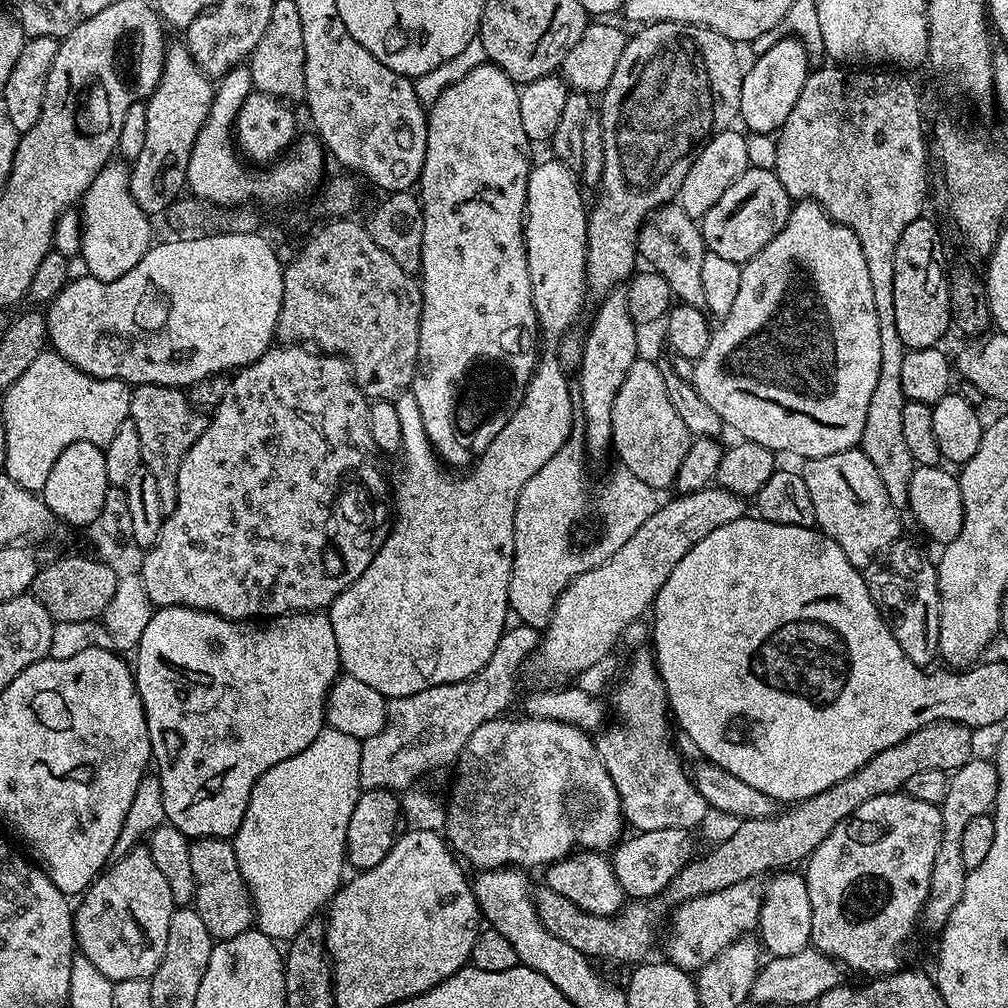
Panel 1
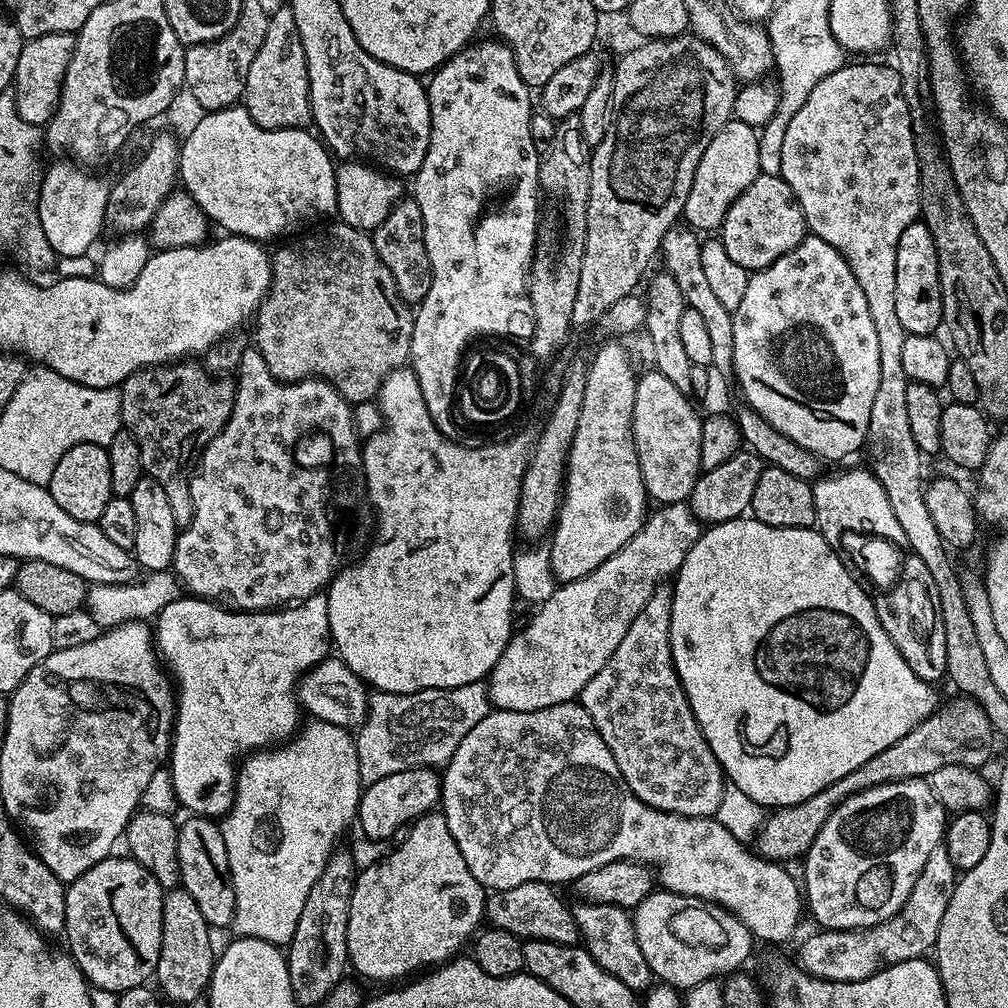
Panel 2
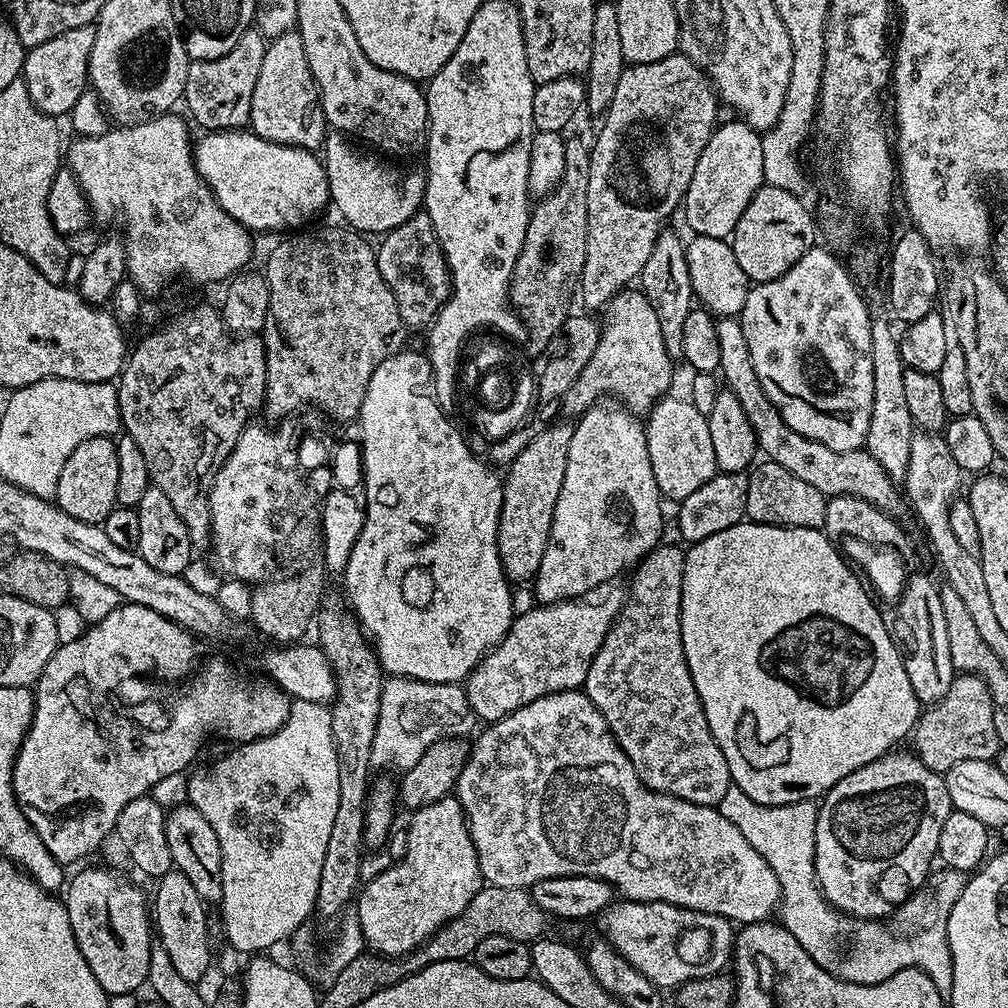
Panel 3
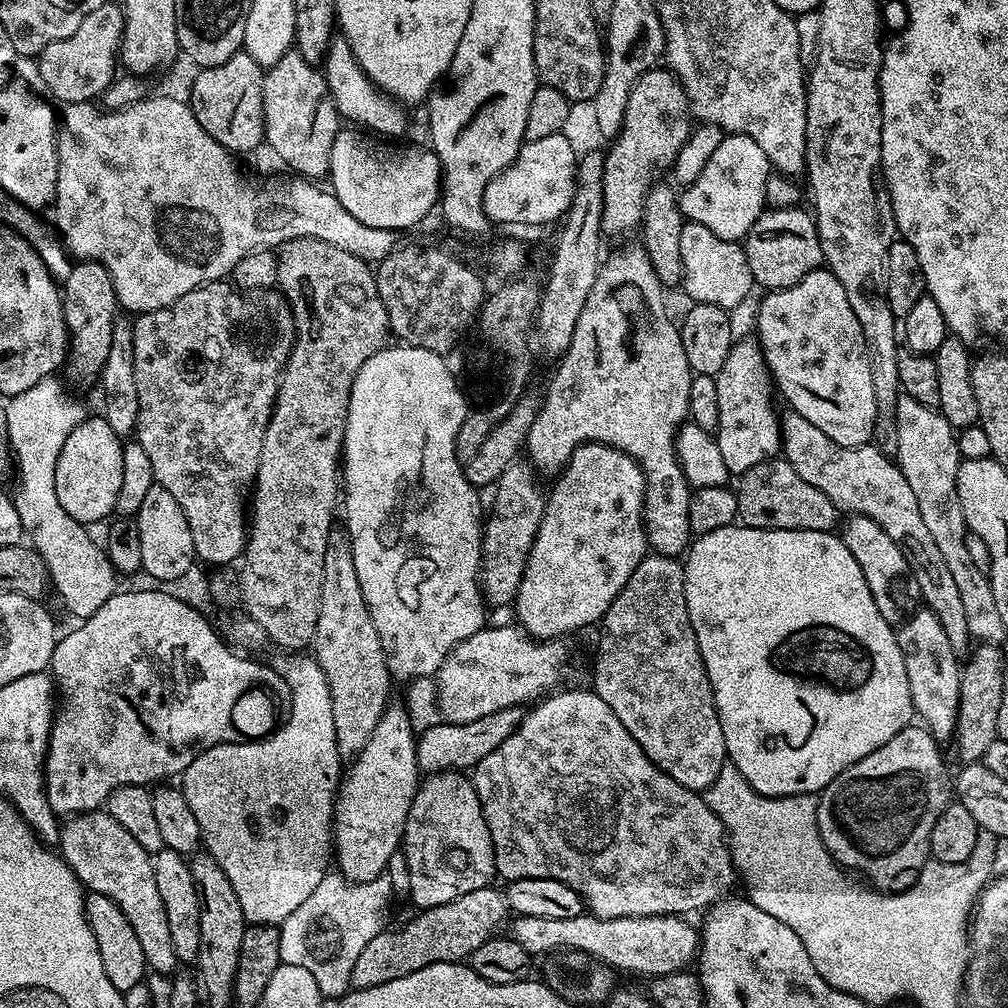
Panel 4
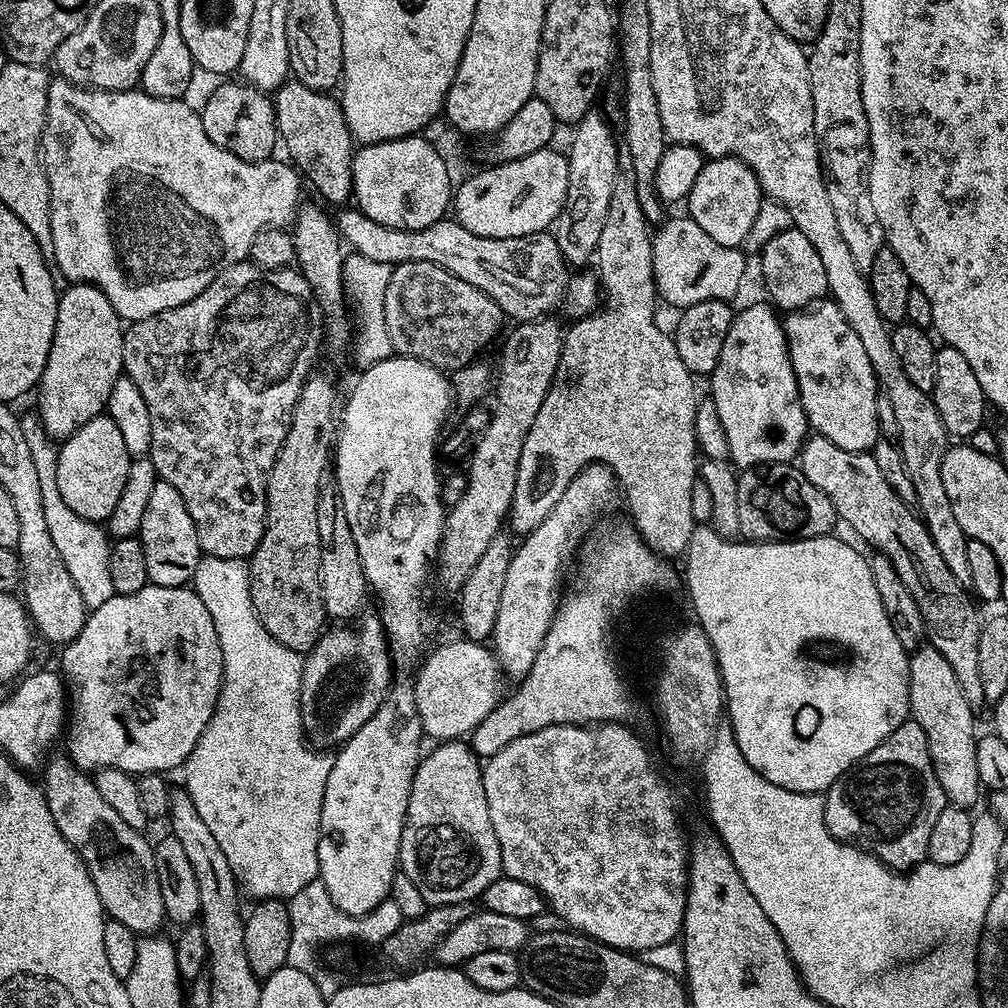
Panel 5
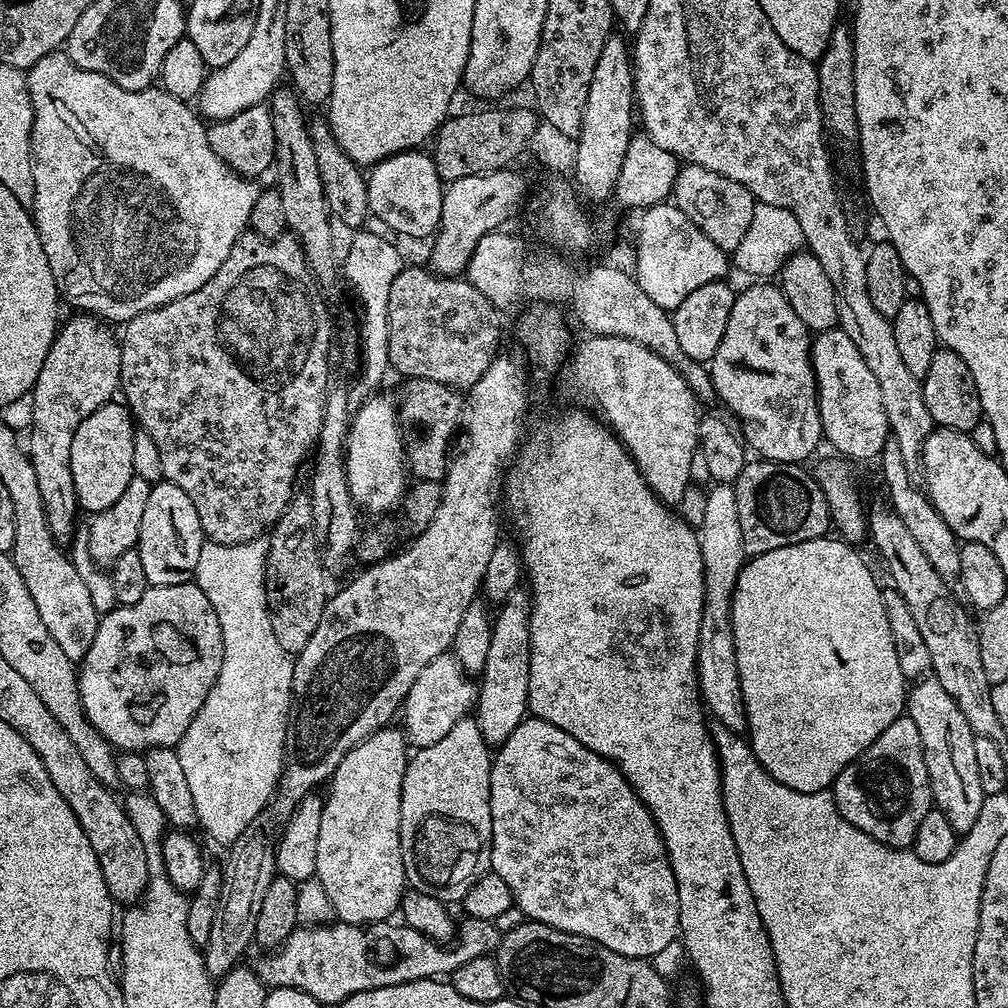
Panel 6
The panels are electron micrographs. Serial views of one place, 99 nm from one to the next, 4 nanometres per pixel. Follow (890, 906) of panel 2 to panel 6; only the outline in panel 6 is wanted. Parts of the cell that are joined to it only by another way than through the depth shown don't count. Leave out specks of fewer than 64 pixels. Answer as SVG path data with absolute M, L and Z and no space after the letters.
M905 714L890 722L890 726L886 726L886 730L874 738L869 748L857 760L850 762L842 774L838 774L830 791L842 818L846 818L850 826L858 826L858 830L891 848L911 849L914 834L918 834L918 822L922 822L922 818L926 818L926 814L934 808L930 774L926 770L926 758L922 750L922 734L918 734L914 718Z

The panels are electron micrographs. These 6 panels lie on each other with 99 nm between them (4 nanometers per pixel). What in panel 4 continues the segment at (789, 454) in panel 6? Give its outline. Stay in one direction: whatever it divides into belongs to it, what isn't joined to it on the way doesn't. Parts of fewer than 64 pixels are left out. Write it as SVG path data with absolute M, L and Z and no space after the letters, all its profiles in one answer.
M755 338L737 339L722 362L722 370L716 376L718 386L718 426L715 430L718 450L722 450L722 462L730 474L750 470L763 460L771 460L781 451L780 416L772 405L774 385L768 367Z

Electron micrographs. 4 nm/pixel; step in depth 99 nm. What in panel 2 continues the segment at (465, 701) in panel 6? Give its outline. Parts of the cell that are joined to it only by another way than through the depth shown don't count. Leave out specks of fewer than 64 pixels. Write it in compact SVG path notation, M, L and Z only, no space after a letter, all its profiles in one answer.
M687 503L657 507L638 534L618 554L610 554L598 570L556 587L550 598L533 611L536 613L528 625L508 639L502 658L488 673L491 707L501 712L533 712L575 701L586 682L610 662L610 654L626 638L638 610L650 602L667 576L675 577L701 531L702 524Z

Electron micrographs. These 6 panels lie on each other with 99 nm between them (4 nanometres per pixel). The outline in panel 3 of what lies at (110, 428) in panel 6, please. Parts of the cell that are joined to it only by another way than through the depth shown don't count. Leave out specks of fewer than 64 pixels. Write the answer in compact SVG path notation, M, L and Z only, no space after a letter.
M95 436L82 442L66 458L66 466L62 466L62 474L58 478L58 490L54 504L71 518L80 519L84 523L103 525L106 514L117 507L118 494L118 454L116 440L106 436Z

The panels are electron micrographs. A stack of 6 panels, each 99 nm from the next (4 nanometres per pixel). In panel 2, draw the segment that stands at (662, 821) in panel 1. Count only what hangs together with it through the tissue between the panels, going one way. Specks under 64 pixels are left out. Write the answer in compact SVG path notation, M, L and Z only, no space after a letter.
M661 586L656 593L638 610L638 618L630 622L630 630L626 630L626 638L618 642L618 650L610 654L610 662L586 682L579 694L578 702L590 714L598 734L602 734L602 742L610 746L610 754L614 754L614 762L618 762L618 770L626 782L626 786L637 798L659 812L669 812L679 816L715 817L718 802L722 802L722 794L726 777L718 758L714 758L714 750L706 742L690 704L680 684L676 667L670 654L670 610L672 609L671 587Z

